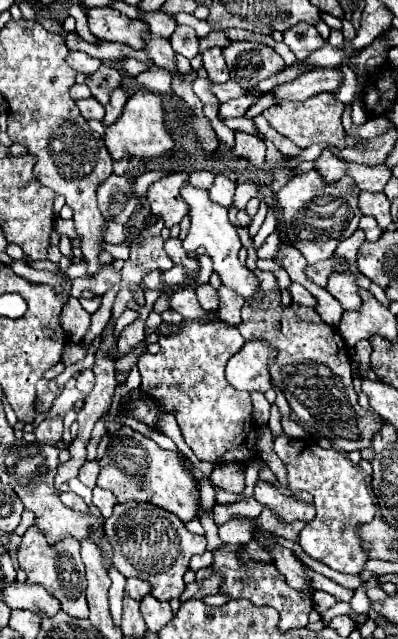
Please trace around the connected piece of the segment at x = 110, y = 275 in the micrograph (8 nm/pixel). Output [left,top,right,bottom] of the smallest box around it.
[70,262,122,298]

